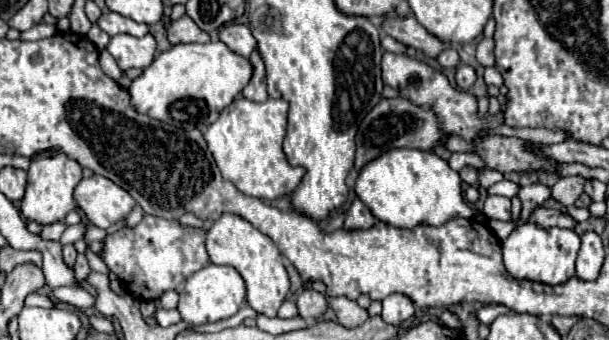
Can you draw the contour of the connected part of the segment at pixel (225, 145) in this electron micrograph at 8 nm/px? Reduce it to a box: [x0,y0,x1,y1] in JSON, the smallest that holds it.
[205,98,303,200]

